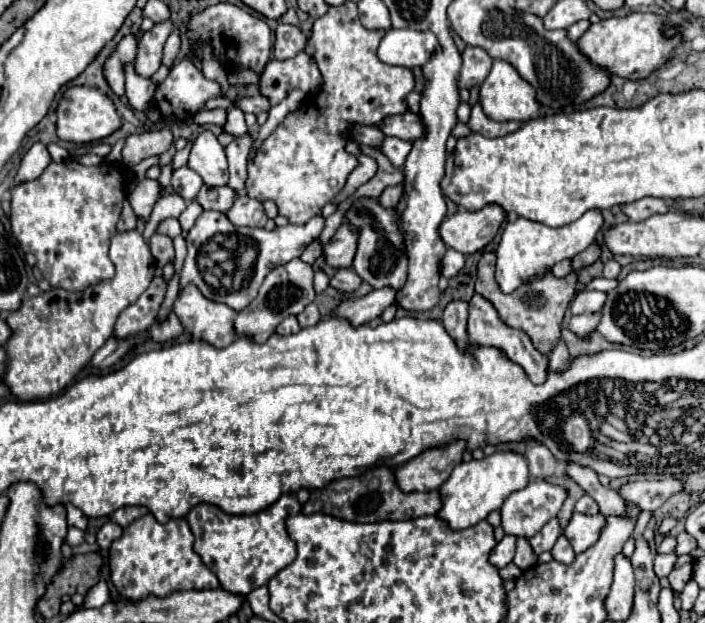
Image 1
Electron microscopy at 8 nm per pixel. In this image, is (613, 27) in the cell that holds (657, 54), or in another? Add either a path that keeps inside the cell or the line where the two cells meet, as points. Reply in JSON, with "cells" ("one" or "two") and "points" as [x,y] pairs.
{"cells":"one","points":[[657,47]]}

